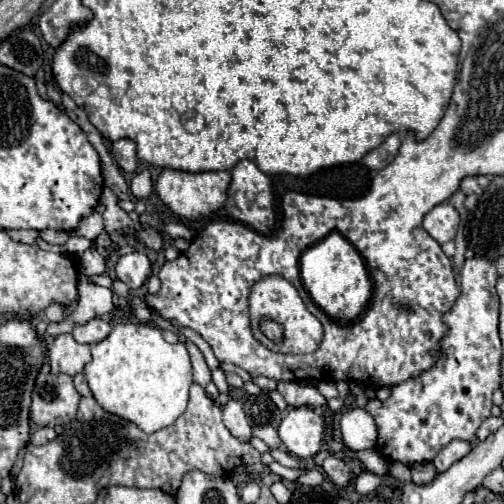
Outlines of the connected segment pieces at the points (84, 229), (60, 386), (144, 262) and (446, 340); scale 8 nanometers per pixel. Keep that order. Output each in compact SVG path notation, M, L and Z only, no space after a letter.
M94 212L92 216L86 216L84 218L84 224L80 224L80 228L76 228L76 232L70 232L74 236L84 236L84 238L90 238L90 240L96 240L96 236L104 234L104 222L102 222L102 216L98 212Z
M48 364L42 366L32 392L32 422L38 426L68 424L76 418L80 394L70 376L52 374Z
M140 250L120 256L120 260L116 264L116 278L122 280L130 290L140 288L148 280L150 274L152 274L150 262L148 262L146 254Z
M474 256L464 262L460 270L460 296L454 306L442 316L442 322L448 326L446 336L442 338L442 350L448 352L442 358L440 368L430 368L420 372L396 386L386 400L368 400L366 412L374 418L378 428L378 452L392 462L402 462L406 466L432 462L438 452L448 446L452 440L476 440L476 430L490 416L492 394L500 388L500 360L502 346L498 336L498 294L496 294L496 264L488 258Z

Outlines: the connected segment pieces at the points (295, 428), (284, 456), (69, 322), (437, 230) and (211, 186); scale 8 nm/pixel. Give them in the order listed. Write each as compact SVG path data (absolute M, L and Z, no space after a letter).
M308 406L290 408L282 418L278 434L288 452L292 452L302 460L314 458L322 448L324 418L320 412Z
M280 446L280 448L272 448L270 454L272 454L272 458L274 458L276 462L280 462L280 464L284 464L284 466L288 466L288 468L304 468L304 466L306 466L302 460L292 458L292 456L286 452L284 446Z
M78 270L78 304L76 308L62 320L62 322L50 322L46 328L48 336L58 336L64 332L72 332L74 324L86 324L92 318L106 318L110 310L114 308L112 304L112 290L90 284L88 278Z
M442 202L434 206L424 216L424 230L438 242L444 244L448 240L454 240L460 224L459 213L454 210L452 204Z
M164 168L156 180L156 192L162 198L162 202L178 216L184 216L190 220L216 212L226 202L228 186L230 186L230 172L224 172L224 170L220 170L220 172L184 172L184 170Z

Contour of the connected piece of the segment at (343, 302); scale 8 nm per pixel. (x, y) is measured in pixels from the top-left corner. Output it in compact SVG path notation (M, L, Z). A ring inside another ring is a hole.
M332 232L328 238L324 238L314 248L308 248L304 252L304 264L300 264L300 274L304 280L304 286L312 300L334 320L338 322L354 322L368 306L372 298L372 280L368 276L368 270L364 266L362 256L358 250L342 238L338 232Z

